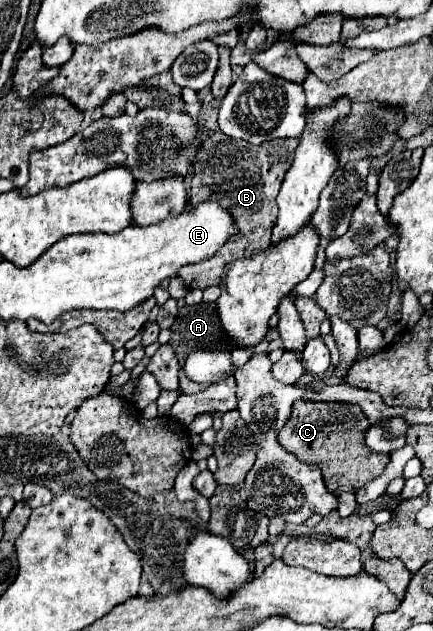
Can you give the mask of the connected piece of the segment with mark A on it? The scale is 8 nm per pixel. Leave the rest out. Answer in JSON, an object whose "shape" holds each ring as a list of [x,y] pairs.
{"shape":[[[199,303],[181,311],[171,325],[169,343],[175,347],[177,355],[189,355],[193,351],[233,351],[233,343],[223,331],[217,315],[217,307],[209,303]]]}

